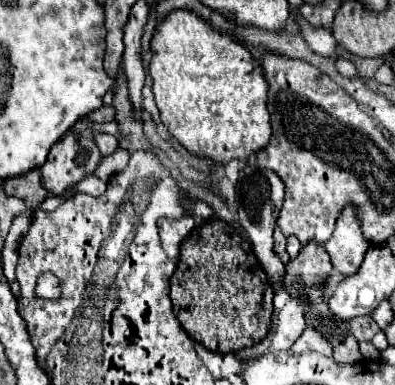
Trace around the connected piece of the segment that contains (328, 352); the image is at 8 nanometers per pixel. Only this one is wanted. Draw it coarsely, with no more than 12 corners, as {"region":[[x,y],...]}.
{"region":[[305,328],[295,354],[319,352],[331,358],[333,346],[317,328]]}

